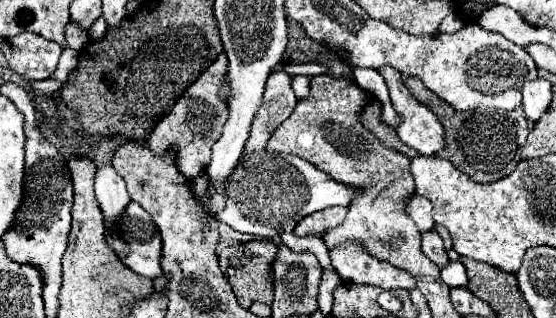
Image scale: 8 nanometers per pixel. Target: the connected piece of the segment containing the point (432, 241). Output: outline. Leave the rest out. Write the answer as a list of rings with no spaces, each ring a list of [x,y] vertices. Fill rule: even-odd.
[[[425,231],[421,233],[423,241],[421,241],[421,251],[437,265],[437,267],[443,267],[449,263],[449,257],[445,253],[445,247],[443,247],[443,241],[441,237],[437,235],[437,231]]]

